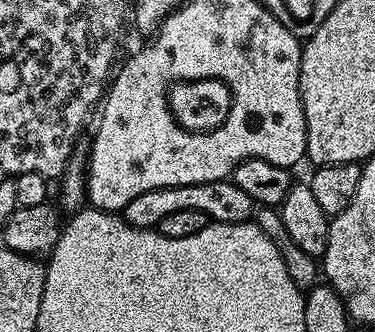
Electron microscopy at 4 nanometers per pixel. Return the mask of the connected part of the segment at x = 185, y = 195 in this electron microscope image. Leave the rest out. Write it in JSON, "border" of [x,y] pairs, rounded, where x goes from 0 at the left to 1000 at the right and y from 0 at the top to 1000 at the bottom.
{"border":[[[571,545],[568,551],[525,551],[523,557],[475,557],[448,569],[411,569],[365,587],[365,599],[344,599],[344,611],[323,651],[368,690],[413,690],[440,660],[440,648],[461,648],[461,636],[536,636],[565,669],[600,678],[645,678],[672,663],[685,620],[680,608],[632,563],[619,545]]]}

